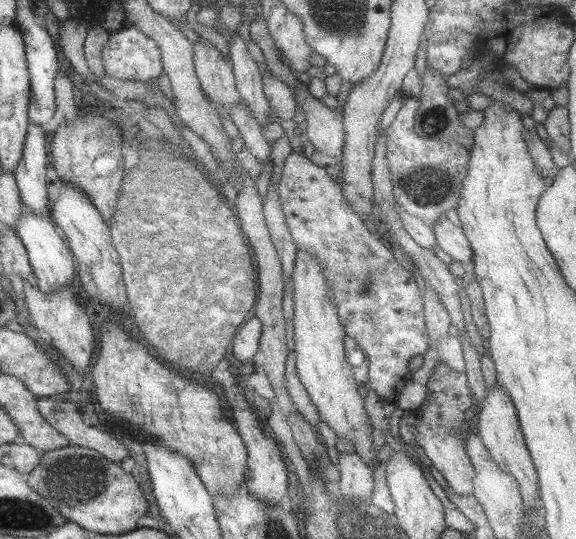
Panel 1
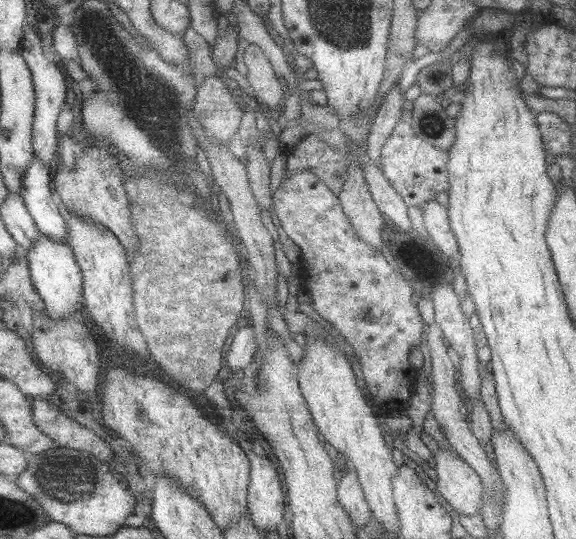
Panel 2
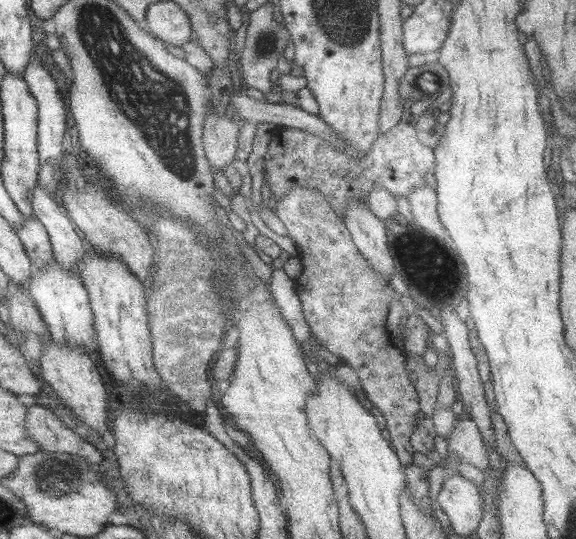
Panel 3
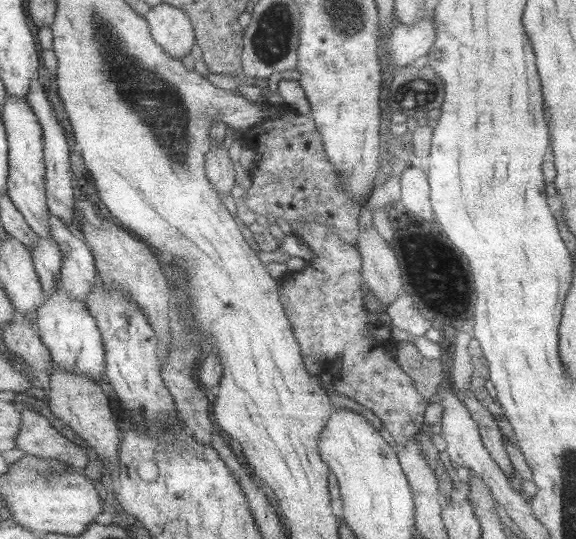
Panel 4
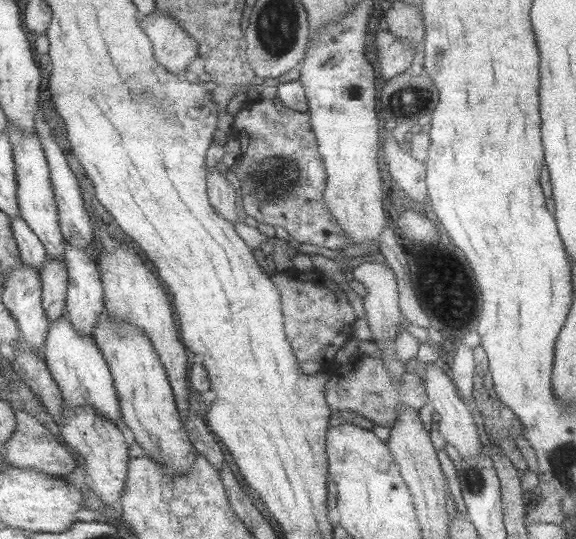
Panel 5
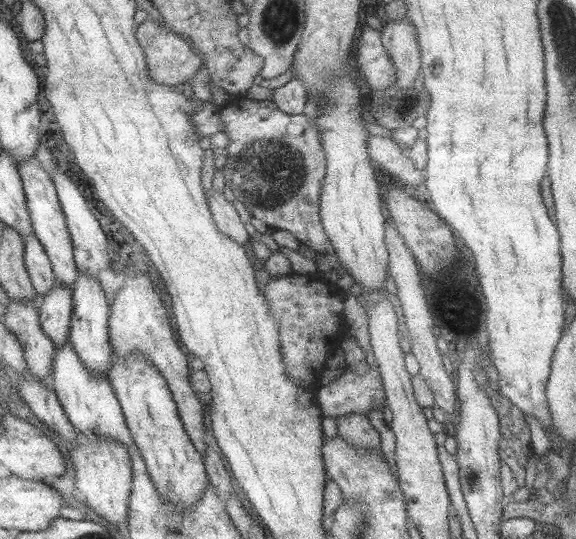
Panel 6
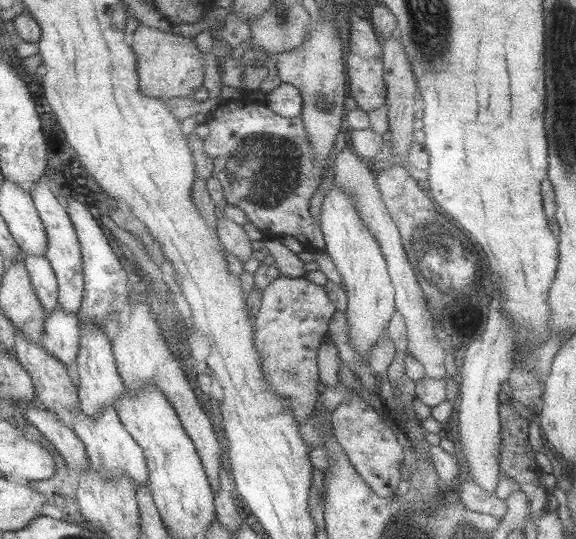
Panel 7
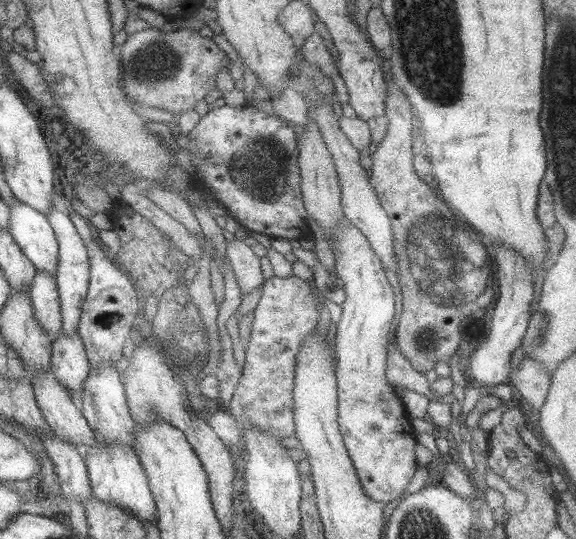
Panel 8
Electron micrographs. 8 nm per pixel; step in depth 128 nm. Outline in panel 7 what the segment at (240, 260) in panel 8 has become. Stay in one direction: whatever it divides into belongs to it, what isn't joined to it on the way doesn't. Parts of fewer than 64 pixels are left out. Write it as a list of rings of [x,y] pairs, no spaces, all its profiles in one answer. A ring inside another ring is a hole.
[[[221,211],[219,235],[228,252],[244,260],[245,270],[256,277],[260,267],[262,267],[262,261],[254,257],[254,246],[252,246],[254,240],[250,238],[244,225],[238,224],[238,220],[230,219]]]

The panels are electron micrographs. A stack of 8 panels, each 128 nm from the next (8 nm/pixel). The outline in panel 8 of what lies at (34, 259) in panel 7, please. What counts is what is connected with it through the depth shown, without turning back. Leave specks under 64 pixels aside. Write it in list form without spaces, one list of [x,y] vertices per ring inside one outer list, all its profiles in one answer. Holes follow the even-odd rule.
[[[38,270],[31,292],[37,318],[57,340],[65,330],[59,278],[50,271]]]

